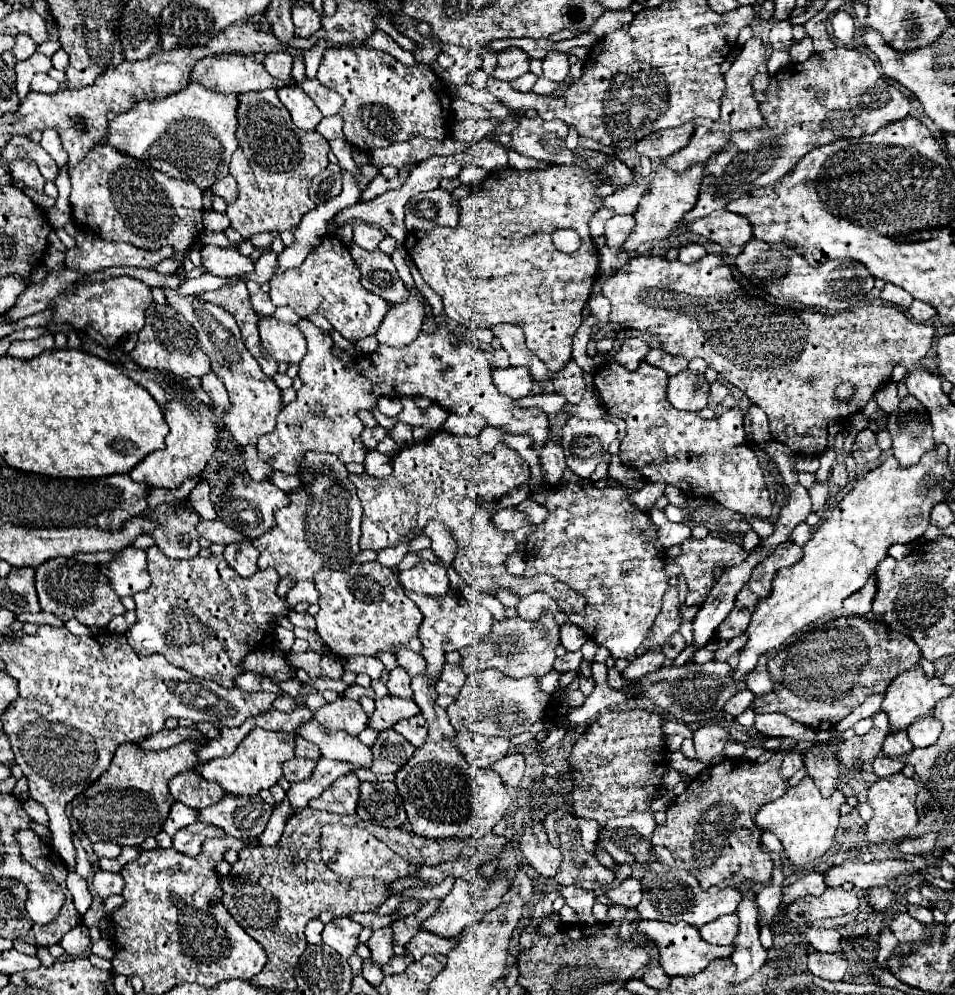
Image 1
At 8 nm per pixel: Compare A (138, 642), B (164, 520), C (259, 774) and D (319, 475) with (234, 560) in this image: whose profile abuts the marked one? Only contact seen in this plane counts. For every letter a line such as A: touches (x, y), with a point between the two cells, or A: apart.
A: touches (235, 570)
B: apart
C: apart
D: touches (259, 553)

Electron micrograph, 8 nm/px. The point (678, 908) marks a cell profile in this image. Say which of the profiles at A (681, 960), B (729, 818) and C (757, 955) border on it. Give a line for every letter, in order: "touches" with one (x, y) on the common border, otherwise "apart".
A: touches (672, 922)
B: touches (684, 868)
C: touches (738, 904)

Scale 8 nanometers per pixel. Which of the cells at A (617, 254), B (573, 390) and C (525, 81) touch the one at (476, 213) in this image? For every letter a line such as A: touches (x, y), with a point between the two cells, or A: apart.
A: touches (598, 263)
B: touches (562, 368)
C: apart

